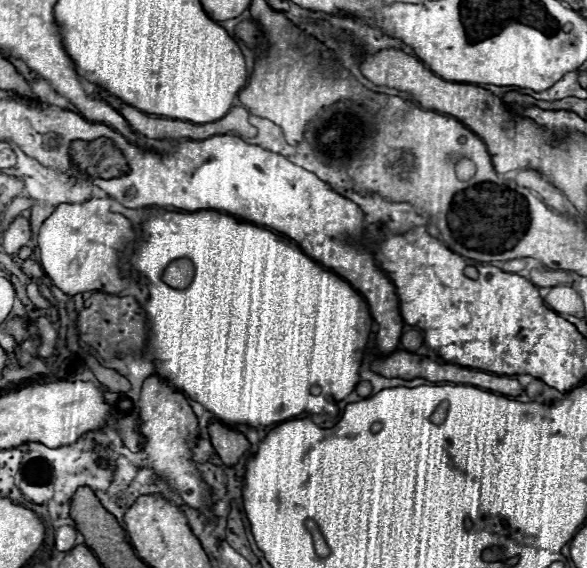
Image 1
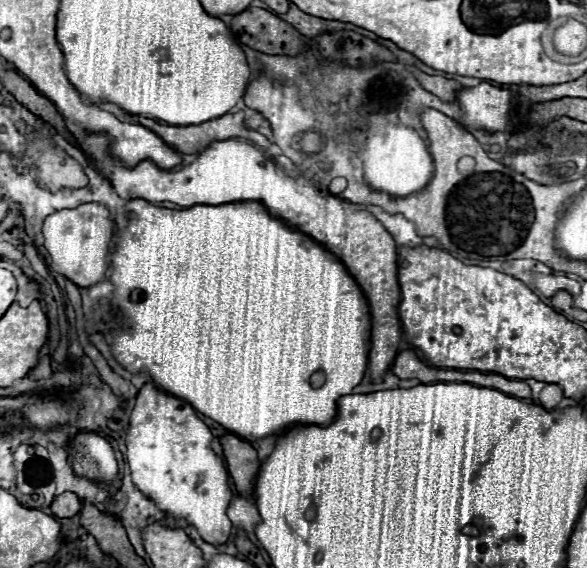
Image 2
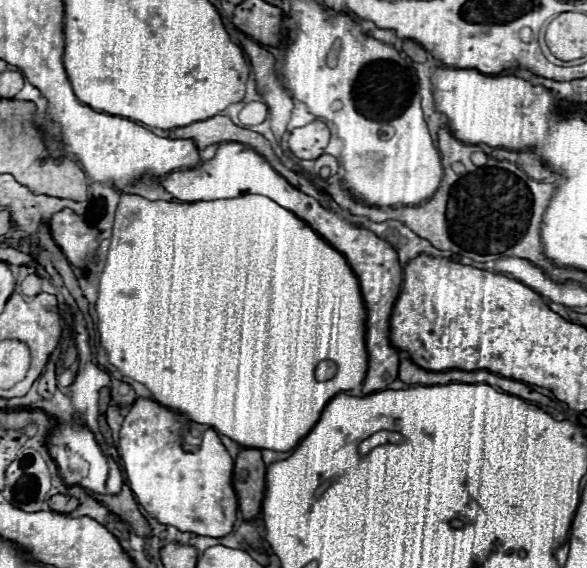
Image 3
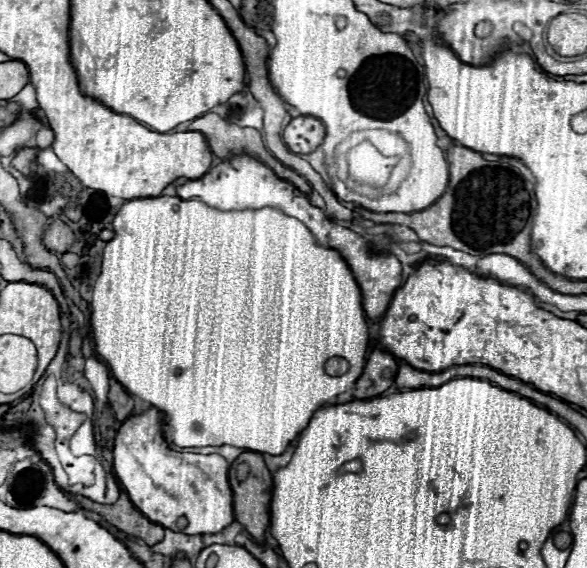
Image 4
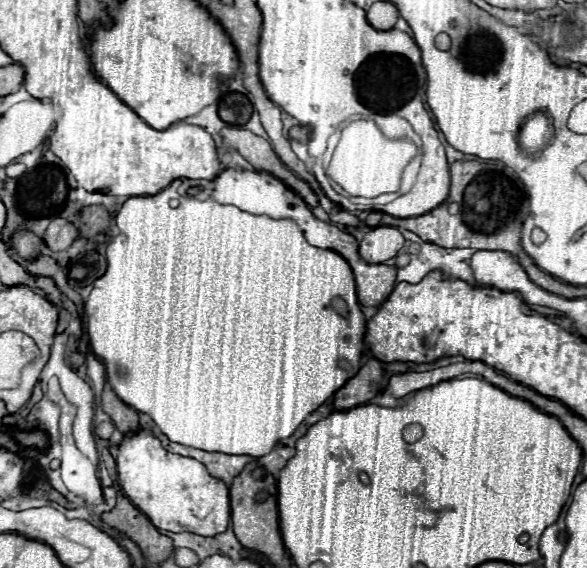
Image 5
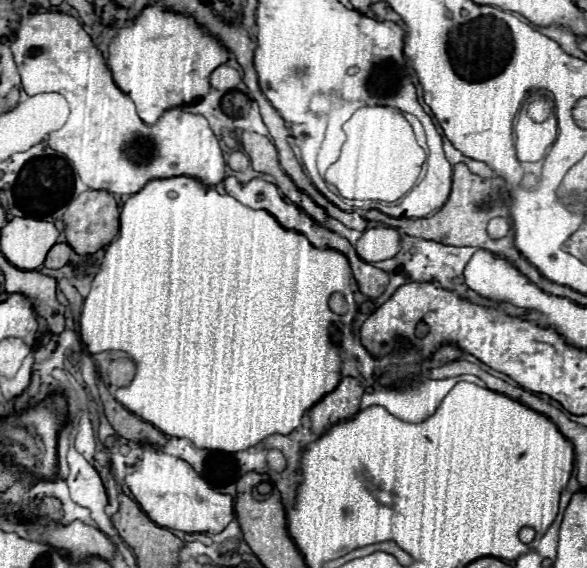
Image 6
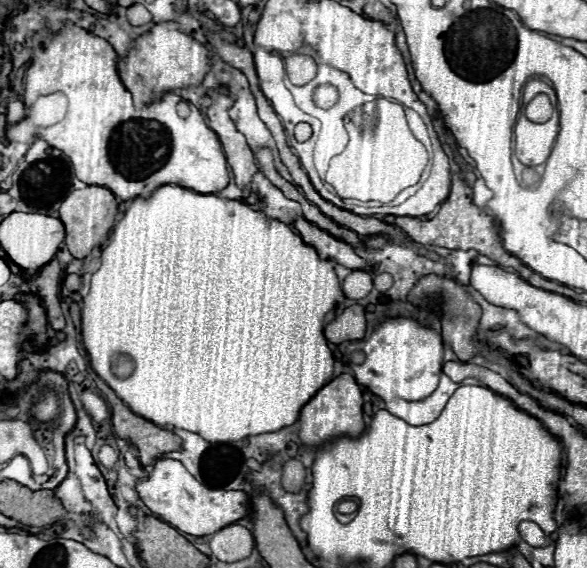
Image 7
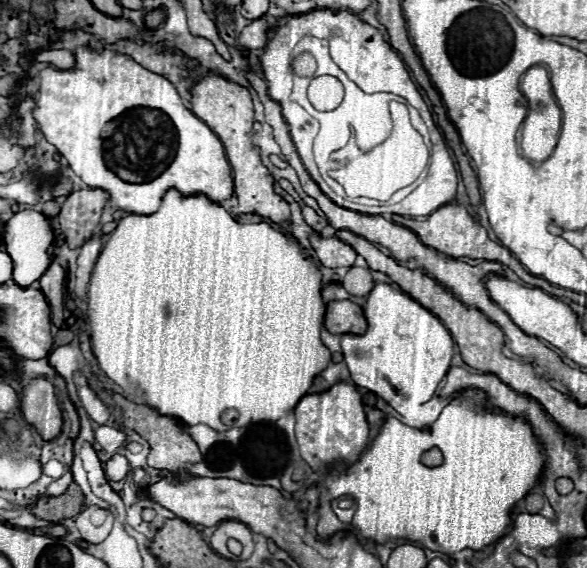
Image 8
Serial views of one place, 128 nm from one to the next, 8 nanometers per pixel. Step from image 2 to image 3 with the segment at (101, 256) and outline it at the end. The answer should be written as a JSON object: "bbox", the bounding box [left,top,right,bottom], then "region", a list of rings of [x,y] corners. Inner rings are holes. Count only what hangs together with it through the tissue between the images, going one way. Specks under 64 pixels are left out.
{"bbox":[48,208,100,270],"region":[[[70,208],[56,212],[48,220],[48,228],[54,242],[74,268],[82,270],[88,264],[88,260],[96,256],[100,232],[96,228],[90,228],[84,222],[84,218],[74,214]]]}

